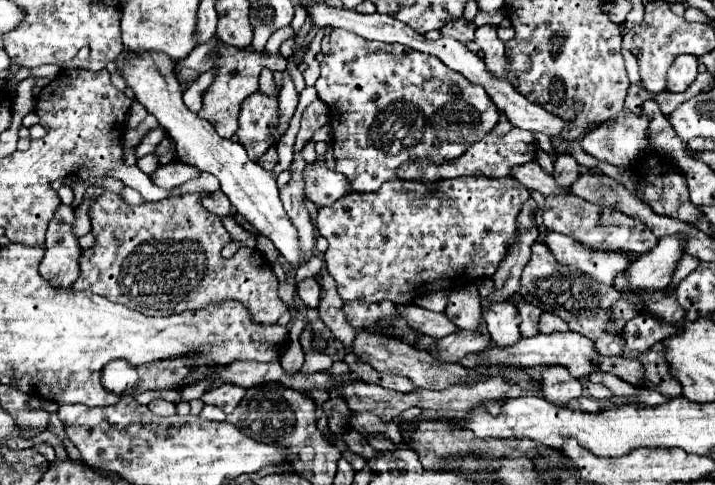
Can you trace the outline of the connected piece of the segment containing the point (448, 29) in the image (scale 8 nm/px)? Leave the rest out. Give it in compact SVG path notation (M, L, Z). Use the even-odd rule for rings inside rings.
M460 17L458 21L446 23L440 31L442 31L442 35L450 35L450 37L454 37L454 39L466 43L466 41L474 39L474 31L476 31L476 27L474 27L474 23L466 23L464 17Z

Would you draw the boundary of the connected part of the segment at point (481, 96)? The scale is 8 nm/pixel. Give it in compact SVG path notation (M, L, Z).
M334 29L330 33L330 53L320 63L320 71L316 91L330 107L336 171L344 173L358 193L376 191L382 183L396 181L396 171L404 163L432 161L442 165L444 161L458 159L470 145L488 135L500 117L482 87L454 73L436 57L404 45L368 41L346 29Z

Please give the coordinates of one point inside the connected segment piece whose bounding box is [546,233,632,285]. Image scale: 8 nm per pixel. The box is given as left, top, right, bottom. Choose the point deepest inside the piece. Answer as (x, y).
(602, 267)

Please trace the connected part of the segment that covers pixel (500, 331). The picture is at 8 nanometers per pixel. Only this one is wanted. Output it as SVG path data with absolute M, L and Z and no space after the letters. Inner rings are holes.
M480 297L480 303L482 303L484 323L496 345L512 345L514 341L520 339L520 331L518 331L520 313L516 305L508 301L506 303L490 301L488 297Z

